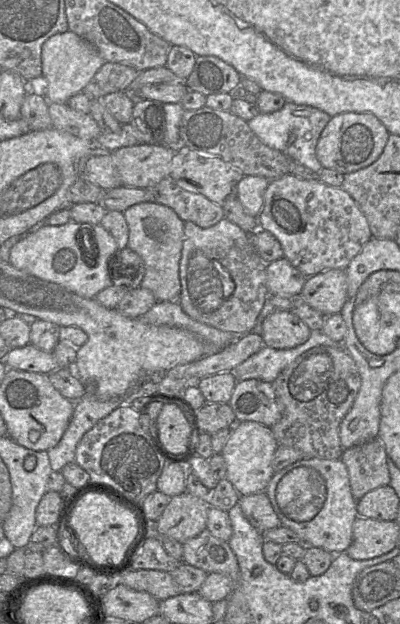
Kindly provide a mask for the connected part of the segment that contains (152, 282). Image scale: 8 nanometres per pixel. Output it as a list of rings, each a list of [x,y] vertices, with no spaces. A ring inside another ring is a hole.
[[[152,201],[135,204],[123,214],[129,229],[127,247],[141,257],[145,266],[140,287],[149,289],[157,302],[178,301],[181,292],[179,266],[184,241],[184,221],[170,207]]]

